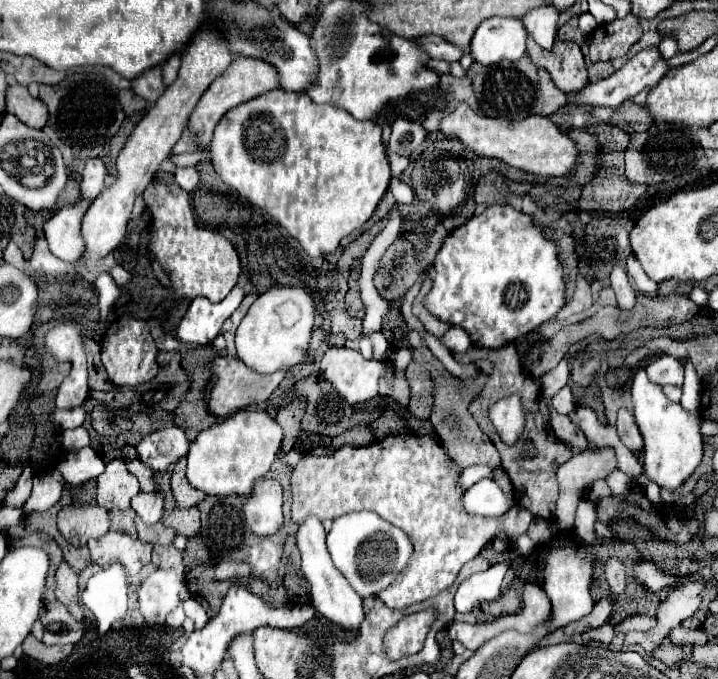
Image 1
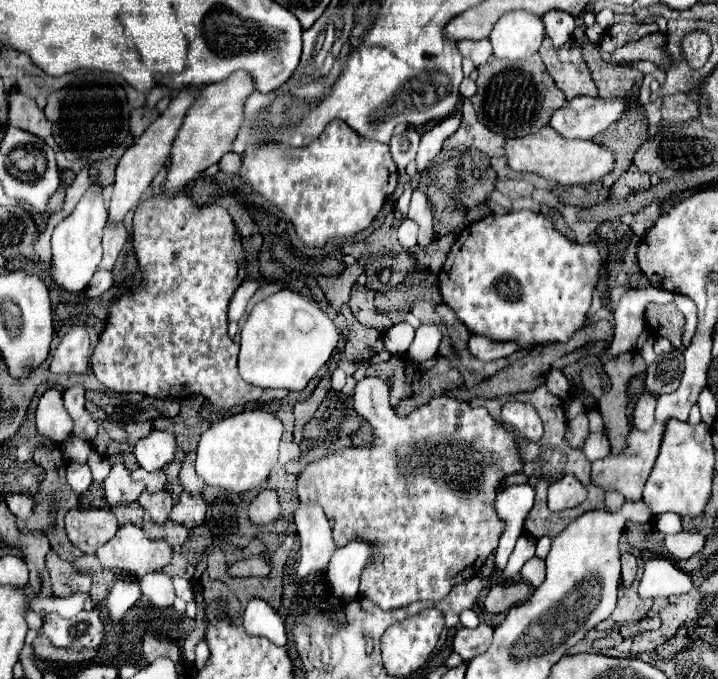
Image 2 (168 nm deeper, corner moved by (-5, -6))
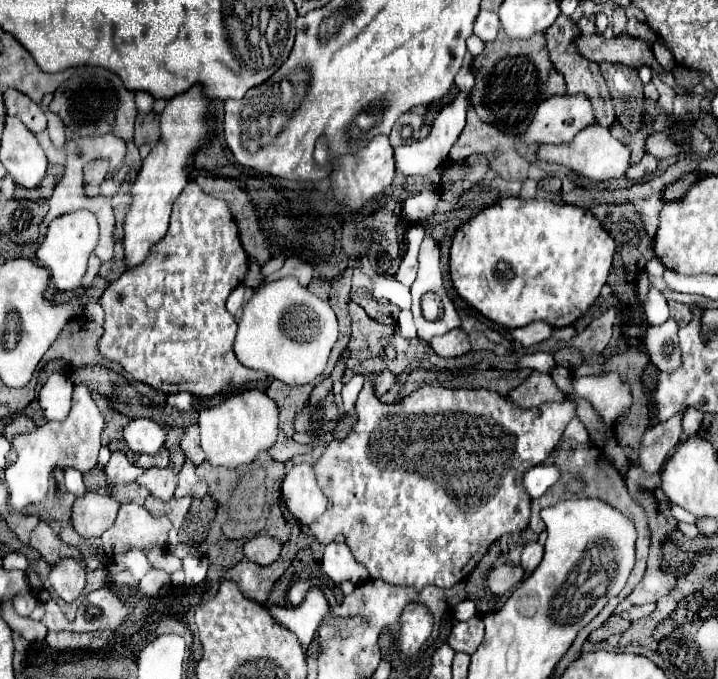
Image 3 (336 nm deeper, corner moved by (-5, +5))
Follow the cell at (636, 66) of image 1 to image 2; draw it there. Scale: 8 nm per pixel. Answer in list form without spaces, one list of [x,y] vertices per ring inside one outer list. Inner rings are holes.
[[[632,92],[634,96],[616,98],[616,100],[604,100],[604,98],[590,98],[590,96],[576,96],[574,100],[568,100],[562,108],[558,108],[552,118],[550,126],[564,136],[590,140],[596,134],[604,132],[612,122],[616,122],[626,106],[638,98],[638,92]]]

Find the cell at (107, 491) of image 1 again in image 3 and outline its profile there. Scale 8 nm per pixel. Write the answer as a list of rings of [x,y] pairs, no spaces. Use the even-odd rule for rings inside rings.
[[[114,451],[104,469],[106,469],[108,481],[114,485],[116,483],[134,483],[144,473],[144,469],[138,465],[132,465],[122,451]]]

